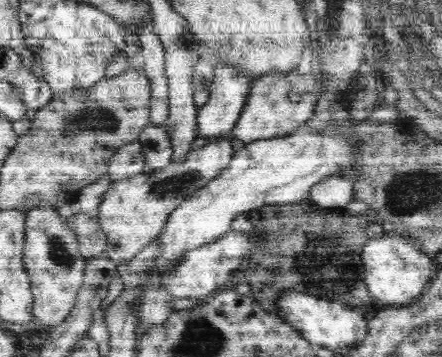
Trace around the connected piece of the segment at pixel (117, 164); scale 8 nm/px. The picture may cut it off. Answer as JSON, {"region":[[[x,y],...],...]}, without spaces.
{"region":[[[139,141],[126,143],[114,153],[107,166],[107,173],[110,175],[110,184],[116,182],[118,179],[142,174],[144,166],[146,166],[146,161]]]}

